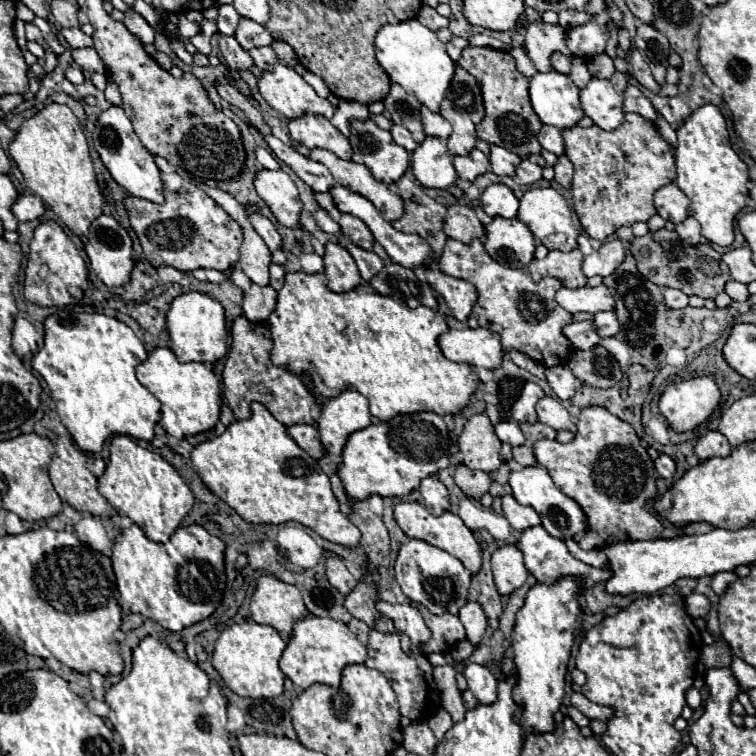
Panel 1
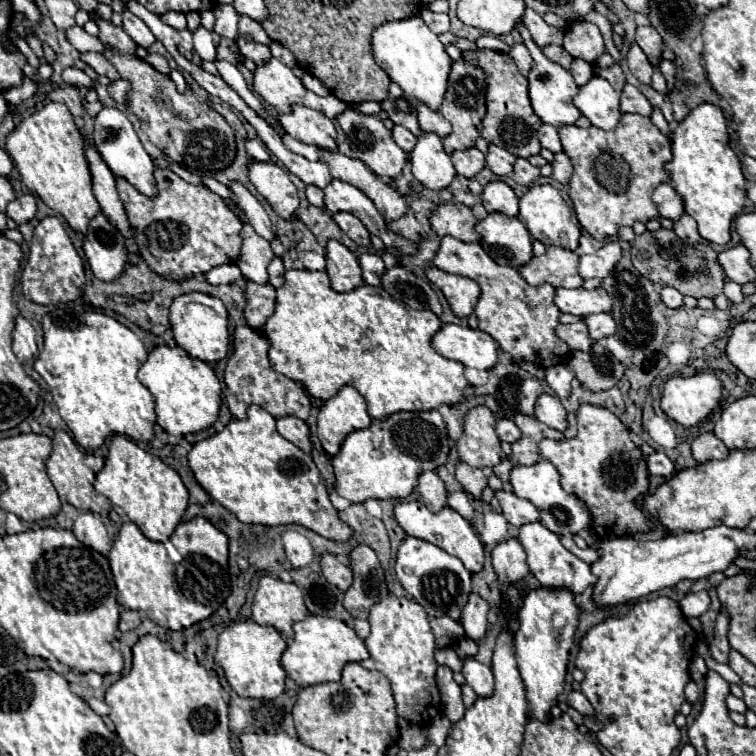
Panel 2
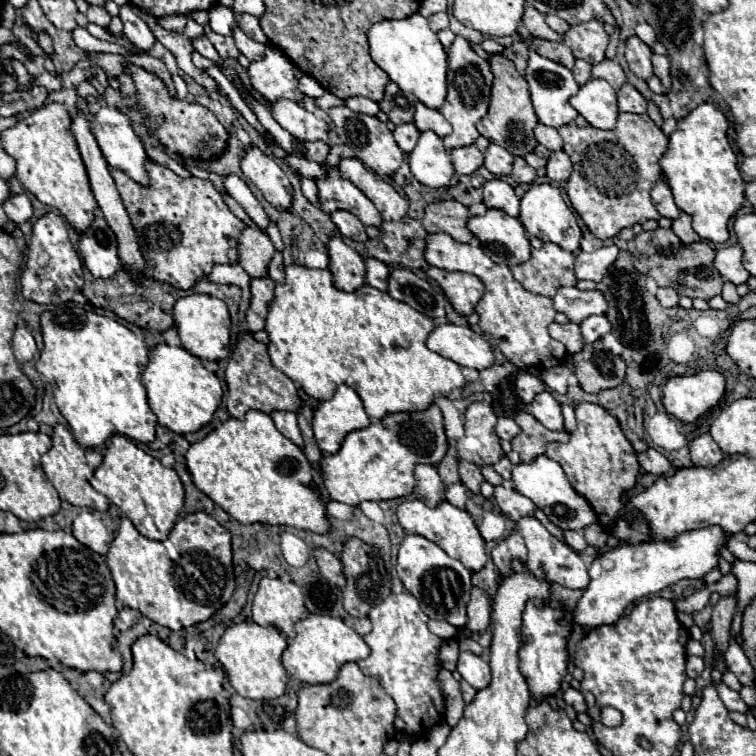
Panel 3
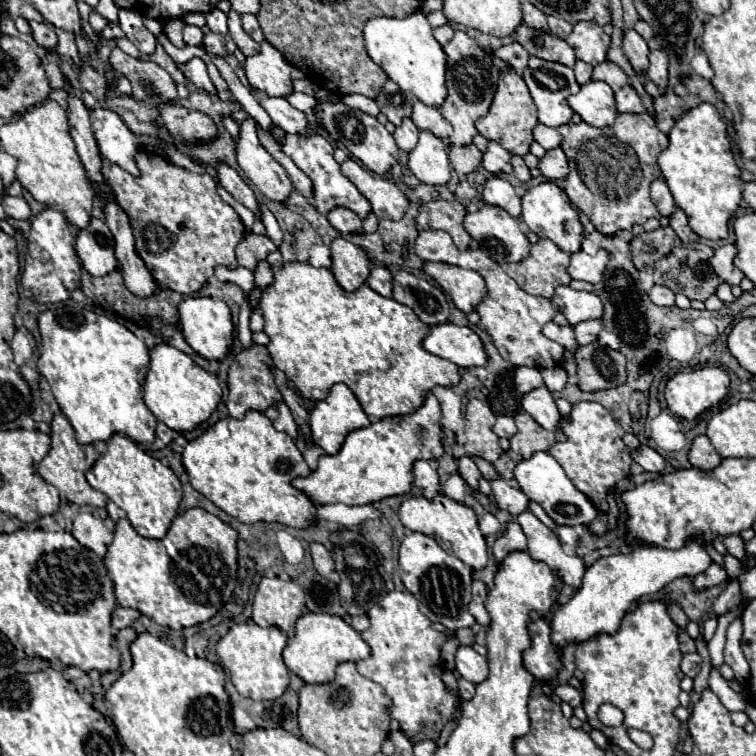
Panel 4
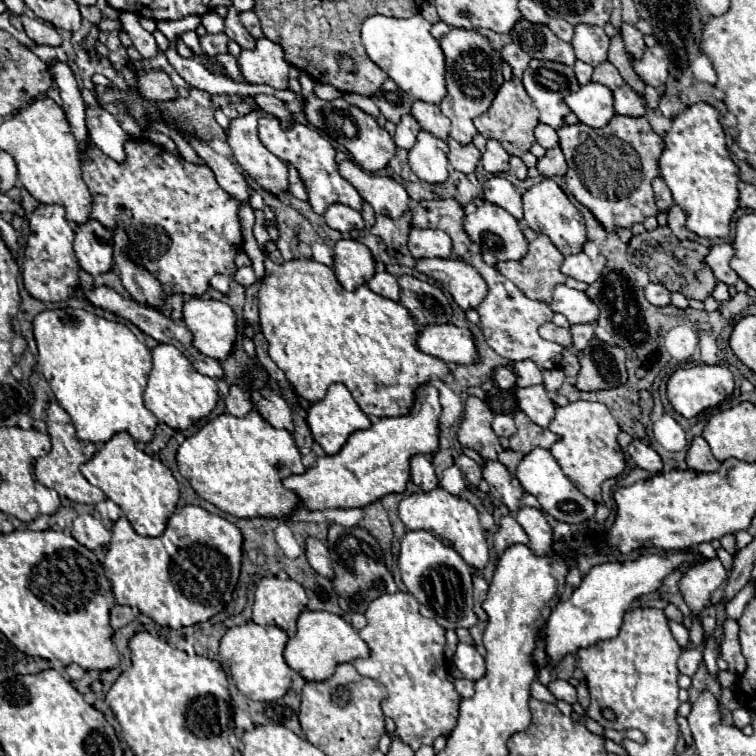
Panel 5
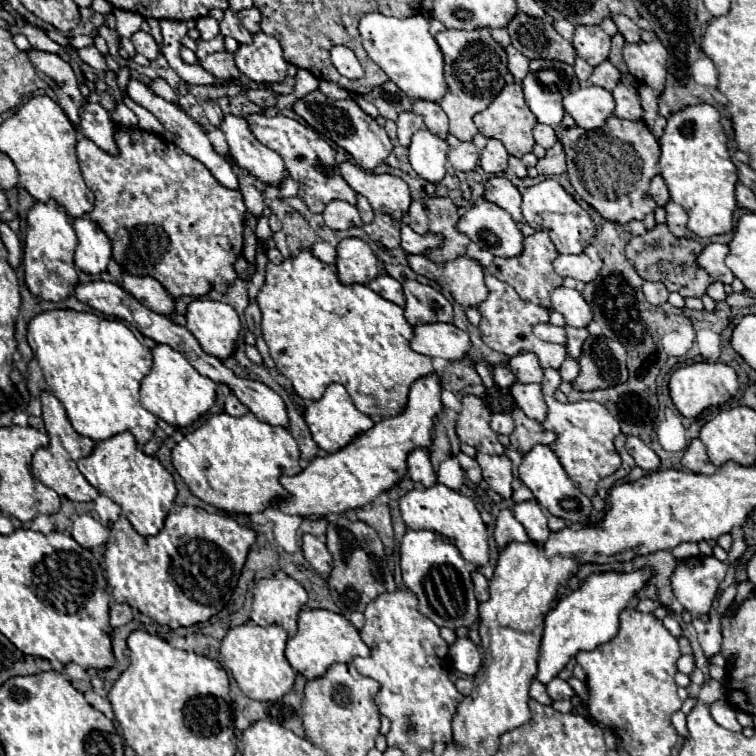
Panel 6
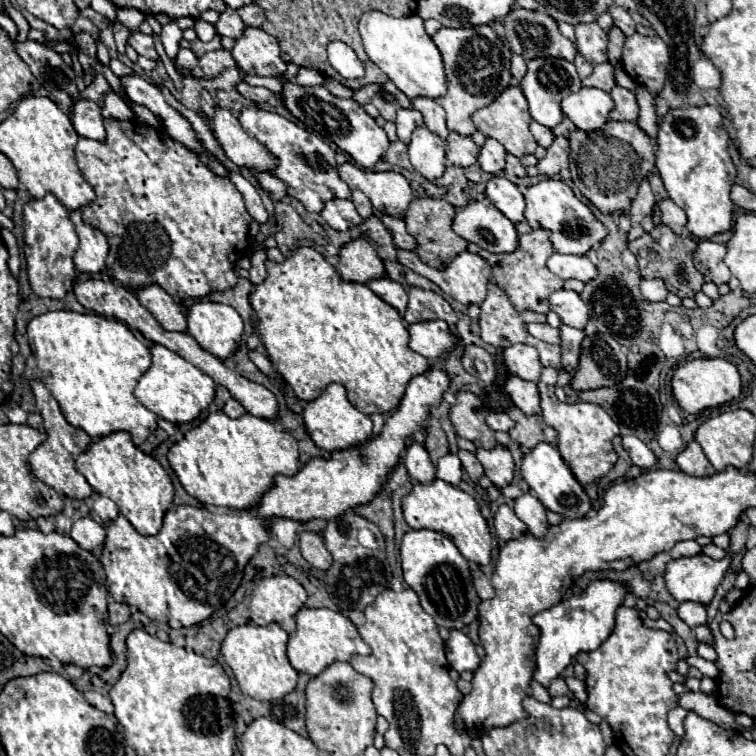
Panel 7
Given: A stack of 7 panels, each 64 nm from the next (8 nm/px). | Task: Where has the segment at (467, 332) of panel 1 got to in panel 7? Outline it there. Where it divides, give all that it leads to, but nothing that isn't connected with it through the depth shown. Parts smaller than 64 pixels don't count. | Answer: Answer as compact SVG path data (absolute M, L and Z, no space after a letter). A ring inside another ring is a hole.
M442 320L414 322L408 326L410 348L422 354L428 360L438 358L442 352L450 350L456 344L456 336L448 330L448 324Z

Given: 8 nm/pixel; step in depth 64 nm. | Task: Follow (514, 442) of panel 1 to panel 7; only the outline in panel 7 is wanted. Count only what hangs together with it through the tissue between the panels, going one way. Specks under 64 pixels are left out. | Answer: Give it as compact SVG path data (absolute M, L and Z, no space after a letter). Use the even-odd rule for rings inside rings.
M490 412L490 414L486 416L486 424L488 424L492 430L504 430L504 432L508 432L508 430L512 428L514 420L512 420L506 412Z

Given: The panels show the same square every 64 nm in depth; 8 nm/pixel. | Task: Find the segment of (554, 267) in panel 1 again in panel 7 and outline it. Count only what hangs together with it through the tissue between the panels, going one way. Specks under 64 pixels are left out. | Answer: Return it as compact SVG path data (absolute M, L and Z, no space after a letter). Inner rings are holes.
M544 228L532 230L528 234L520 234L518 236L518 246L516 252L510 254L490 254L488 256L488 264L492 266L492 280L494 284L498 284L504 294L512 300L512 306L518 312L542 312L548 314L548 296L554 290L560 290L564 286L564 280L560 280L556 274L552 274L546 268L546 260L554 254L552 242L548 240L548 232Z

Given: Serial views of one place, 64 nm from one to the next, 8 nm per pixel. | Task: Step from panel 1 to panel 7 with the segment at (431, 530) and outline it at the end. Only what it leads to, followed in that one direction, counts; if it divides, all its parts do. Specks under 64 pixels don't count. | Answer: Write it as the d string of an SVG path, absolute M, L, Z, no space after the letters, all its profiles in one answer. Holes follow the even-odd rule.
M436 478L430 484L416 484L412 492L402 500L402 510L404 510L404 520L408 522L410 528L414 530L426 528L426 530L442 532L456 544L456 548L466 560L476 562L480 566L490 564L492 534L484 516L480 514L476 500L468 492Z

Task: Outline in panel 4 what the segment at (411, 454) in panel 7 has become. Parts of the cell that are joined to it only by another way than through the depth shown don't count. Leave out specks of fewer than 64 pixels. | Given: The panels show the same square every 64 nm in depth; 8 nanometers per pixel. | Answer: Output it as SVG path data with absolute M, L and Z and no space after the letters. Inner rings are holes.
M428 460L414 462L414 486L418 486L428 500L432 500L440 492L436 466L432 462L428 462Z

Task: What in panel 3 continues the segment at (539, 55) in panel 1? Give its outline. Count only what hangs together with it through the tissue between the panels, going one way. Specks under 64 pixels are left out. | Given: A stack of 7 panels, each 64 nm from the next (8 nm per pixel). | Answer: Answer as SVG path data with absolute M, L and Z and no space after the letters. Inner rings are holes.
M532 6L524 8L524 16L522 16L522 24L528 28L530 34L538 36L538 38L546 38L546 40L562 40L560 34L556 34L544 20L546 16L542 12L538 12Z

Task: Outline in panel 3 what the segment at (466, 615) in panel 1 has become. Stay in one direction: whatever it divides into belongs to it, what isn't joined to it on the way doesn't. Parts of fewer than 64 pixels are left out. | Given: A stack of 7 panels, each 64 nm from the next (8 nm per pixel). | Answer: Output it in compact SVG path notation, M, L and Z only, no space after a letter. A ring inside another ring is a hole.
M472 588L472 600L468 602L468 618L470 618L470 622L466 626L472 632L484 632L488 628L488 624L490 624L490 598L480 588Z

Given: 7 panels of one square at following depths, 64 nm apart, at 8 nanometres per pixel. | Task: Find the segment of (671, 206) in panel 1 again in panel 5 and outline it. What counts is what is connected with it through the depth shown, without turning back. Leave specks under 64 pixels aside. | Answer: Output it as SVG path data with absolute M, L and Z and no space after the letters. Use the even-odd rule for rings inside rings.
M658 176L656 180L652 180L652 188L654 188L654 198L656 198L656 206L666 212L672 206L672 194L670 188L666 186L666 182Z

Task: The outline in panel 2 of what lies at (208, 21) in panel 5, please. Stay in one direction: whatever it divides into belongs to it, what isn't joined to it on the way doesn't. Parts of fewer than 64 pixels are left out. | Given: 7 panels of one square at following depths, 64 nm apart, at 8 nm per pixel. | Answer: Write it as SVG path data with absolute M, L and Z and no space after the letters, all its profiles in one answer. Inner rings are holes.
M218 4L214 10L214 32L220 36L238 36L238 14L232 6Z

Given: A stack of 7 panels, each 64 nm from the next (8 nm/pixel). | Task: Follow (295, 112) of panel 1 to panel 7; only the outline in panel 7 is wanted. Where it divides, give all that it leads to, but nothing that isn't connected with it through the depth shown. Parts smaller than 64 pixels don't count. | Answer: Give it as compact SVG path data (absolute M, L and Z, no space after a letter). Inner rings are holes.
M246 26L242 38L234 40L232 56L242 72L258 76L282 76L286 62L280 58L278 40L262 28Z

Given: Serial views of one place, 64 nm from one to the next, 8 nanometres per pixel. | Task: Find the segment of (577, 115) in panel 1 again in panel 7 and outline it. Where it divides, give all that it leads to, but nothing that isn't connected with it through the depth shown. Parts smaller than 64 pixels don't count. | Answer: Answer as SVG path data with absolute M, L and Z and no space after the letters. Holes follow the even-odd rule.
M534 58L534 60L528 60L528 72L522 78L522 92L524 92L524 96L530 104L530 114L538 124L554 128L564 118L564 114L560 110L562 98L566 98L570 92L580 90L580 88L582 88L582 82L580 82L580 76L578 76L572 62L562 60L562 58Z

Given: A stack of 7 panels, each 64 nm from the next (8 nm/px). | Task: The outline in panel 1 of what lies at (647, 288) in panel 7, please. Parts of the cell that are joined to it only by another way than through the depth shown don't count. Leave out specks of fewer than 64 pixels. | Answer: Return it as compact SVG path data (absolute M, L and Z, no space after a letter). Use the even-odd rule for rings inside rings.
M662 288L662 294L664 294L664 300L666 300L668 308L681 309L688 306L689 297L681 290L676 290L676 288Z

